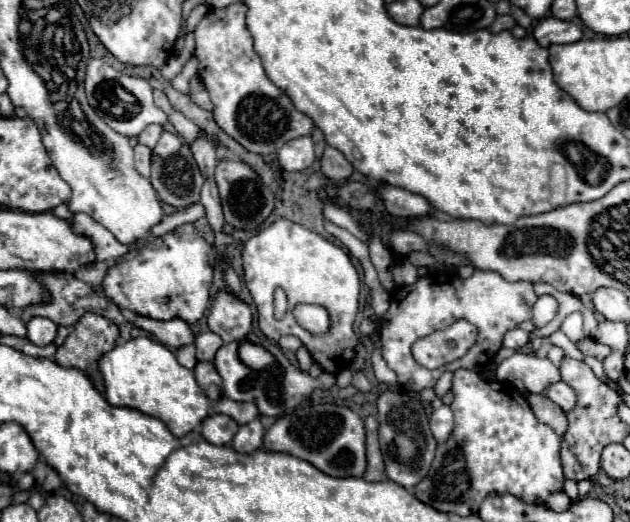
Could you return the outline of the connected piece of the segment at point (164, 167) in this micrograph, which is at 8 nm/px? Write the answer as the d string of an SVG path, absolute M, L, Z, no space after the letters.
M162 131L158 145L152 149L152 173L150 173L150 183L156 189L160 201L176 207L176 209L184 209L192 203L198 203L200 199L200 187L204 183L198 165L194 161L194 155L190 151L190 147L176 135L176 133L168 133Z

